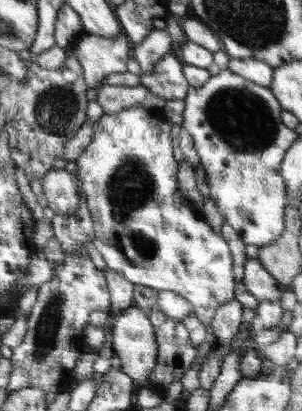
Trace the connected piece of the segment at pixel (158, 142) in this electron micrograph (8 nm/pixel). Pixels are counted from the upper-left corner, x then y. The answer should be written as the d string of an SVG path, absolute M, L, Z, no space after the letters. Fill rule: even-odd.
M133 106L114 114L103 113L93 123L92 141L76 162L76 180L82 182L86 206L92 218L92 247L102 255L106 266L134 284L158 291L172 291L194 307L194 315L206 326L211 325L216 309L235 300L233 261L229 246L221 234L205 222L201 209L190 206L179 192L179 162L174 158L172 127L158 110Z

